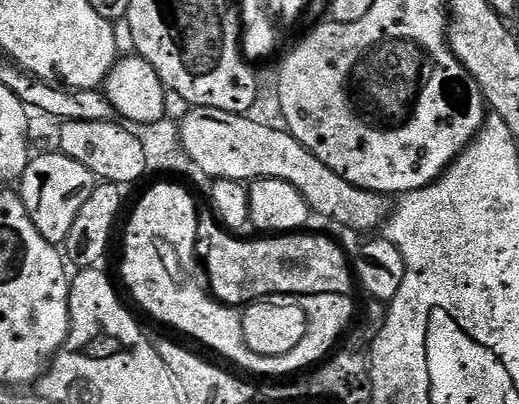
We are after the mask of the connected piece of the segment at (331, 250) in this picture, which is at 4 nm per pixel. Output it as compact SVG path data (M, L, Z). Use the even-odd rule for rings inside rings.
M203 212L199 216L197 228L197 254L201 266L207 269L206 281L214 297L232 308L246 307L248 302L257 302L271 294L290 294L306 296L308 294L351 294L353 286L353 266L343 255L343 250L331 238L322 238L319 234L308 232L283 232L278 236L255 236L252 242L246 242L234 233L228 232L217 221L214 213Z

